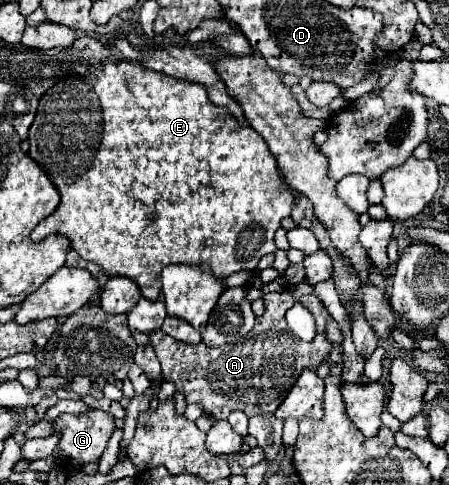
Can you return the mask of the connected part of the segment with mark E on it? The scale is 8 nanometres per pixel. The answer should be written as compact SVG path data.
M104 60L102 68L90 68L84 74L70 74L62 80L58 80L42 98L38 104L36 118L30 126L28 134L30 142L30 156L42 166L42 170L50 176L50 180L56 184L56 188L62 194L62 200L58 208L40 220L40 224L32 230L32 240L40 242L50 234L64 234L72 248L84 258L90 260L98 266L108 276L128 276L132 278L140 290L142 296L148 300L156 300L162 290L160 282L160 272L164 266L170 264L190 264L190 266L200 266L208 264L214 274L218 276L230 276L240 270L250 270L256 268L260 258L266 254L274 254L274 232L280 228L282 218L290 216L290 210L296 204L296 196L288 186L284 186L278 168L276 168L276 158L268 150L264 138L252 130L250 126L238 122L230 110L214 106L206 94L206 88L194 82L182 82L176 80L164 72L154 72L154 70L144 70L138 62L128 62L128 60Z

